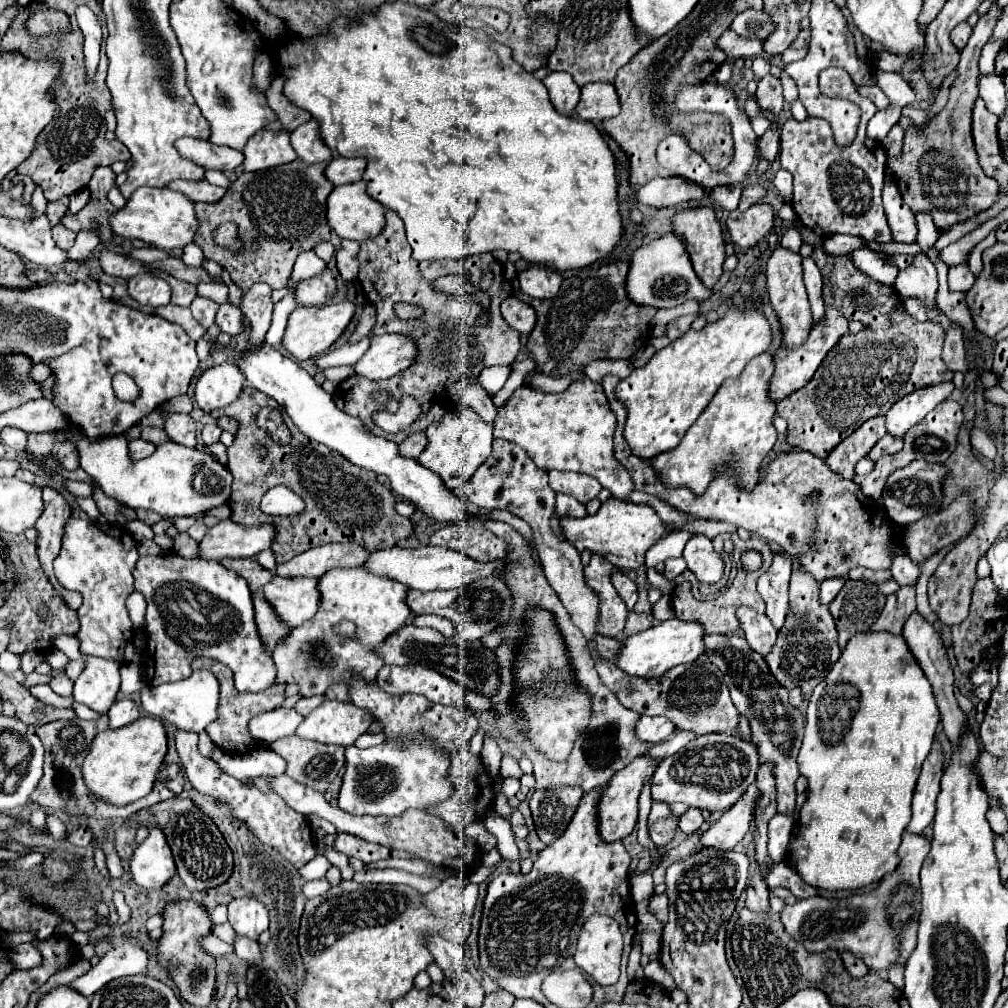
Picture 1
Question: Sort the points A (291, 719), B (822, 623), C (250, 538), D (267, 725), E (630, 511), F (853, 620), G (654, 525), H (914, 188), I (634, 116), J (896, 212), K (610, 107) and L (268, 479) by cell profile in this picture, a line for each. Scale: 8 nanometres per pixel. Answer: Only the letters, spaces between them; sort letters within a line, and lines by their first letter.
A D
B
C
E G
F
H
I
J
K
L

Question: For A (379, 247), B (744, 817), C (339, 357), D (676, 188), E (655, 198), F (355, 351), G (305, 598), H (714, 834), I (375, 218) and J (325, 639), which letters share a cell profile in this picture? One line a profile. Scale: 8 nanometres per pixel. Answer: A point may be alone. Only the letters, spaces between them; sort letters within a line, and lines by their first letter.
A
B H
C F
D E
G
I
J

